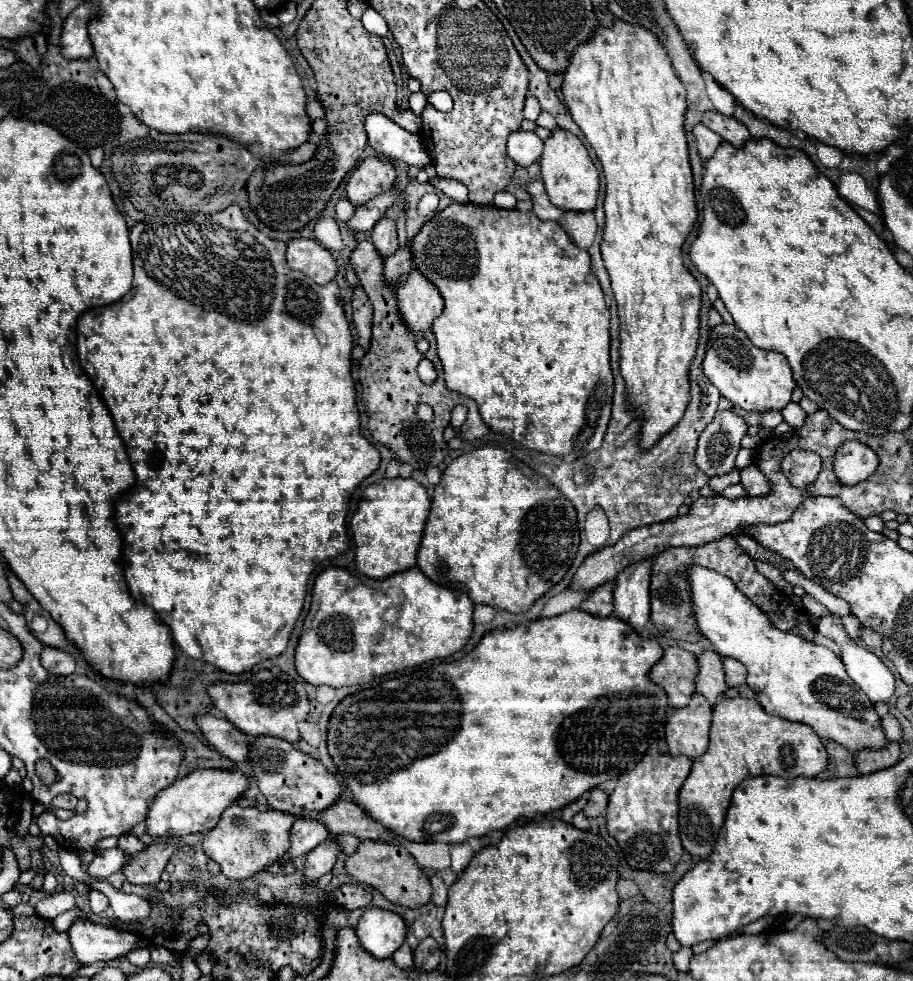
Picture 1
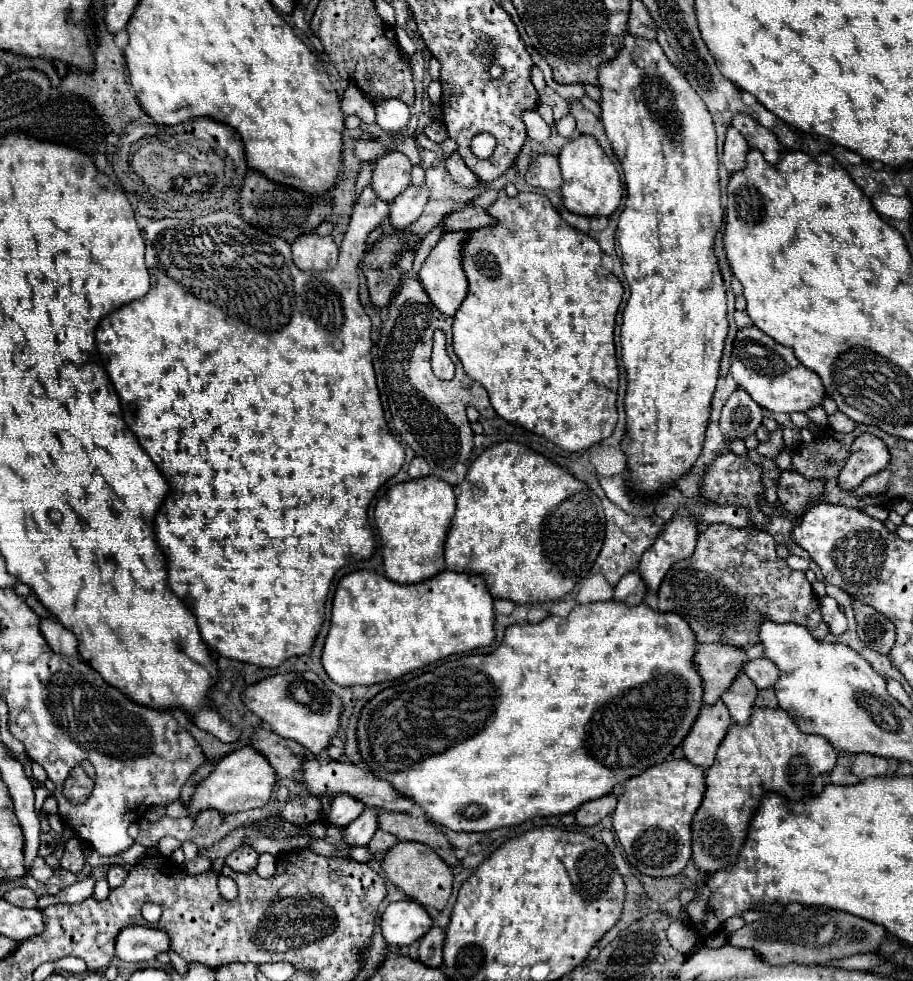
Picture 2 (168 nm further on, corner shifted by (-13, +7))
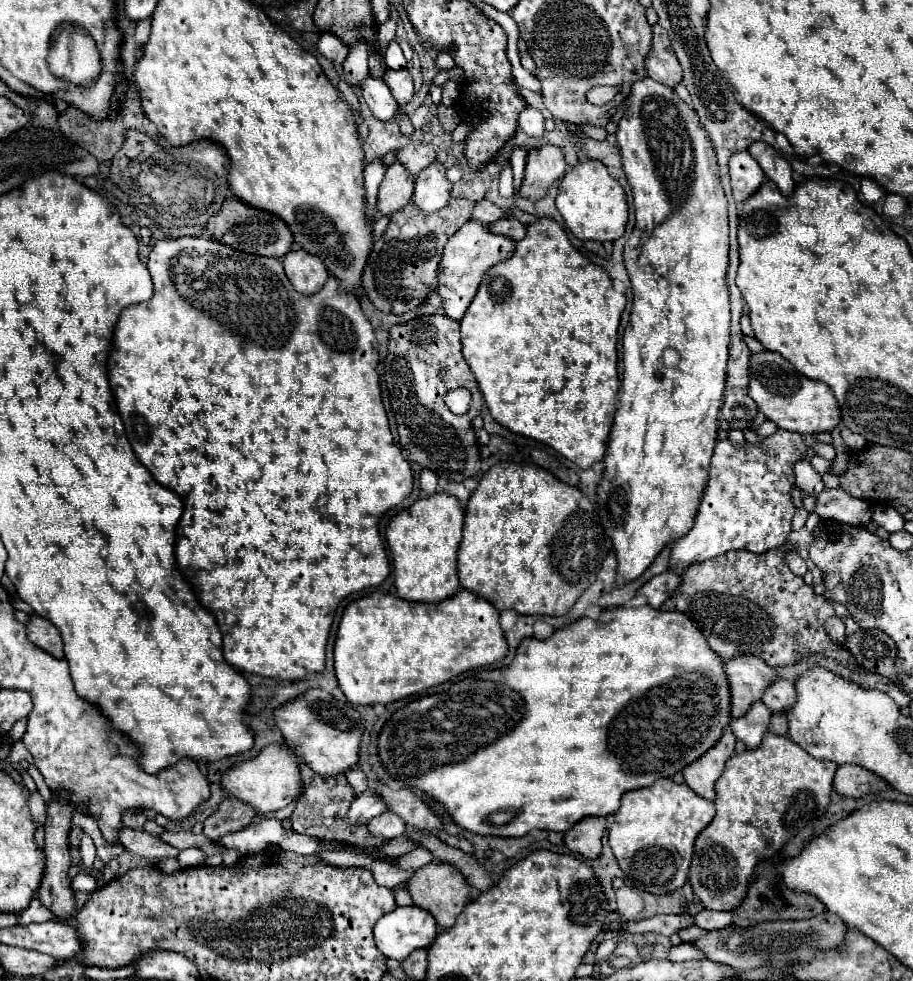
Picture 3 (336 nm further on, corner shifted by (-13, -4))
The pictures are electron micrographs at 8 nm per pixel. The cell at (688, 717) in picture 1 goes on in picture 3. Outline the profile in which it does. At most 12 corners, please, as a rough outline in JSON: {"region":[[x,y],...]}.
{"region":[[735,735],[721,739],[683,769],[685,783],[715,799],[715,781],[733,755]]}

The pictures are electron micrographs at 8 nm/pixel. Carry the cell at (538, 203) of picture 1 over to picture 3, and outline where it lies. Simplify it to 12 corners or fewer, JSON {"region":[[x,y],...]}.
{"region":[[557,145],[529,149],[519,197],[537,201],[565,175]]}

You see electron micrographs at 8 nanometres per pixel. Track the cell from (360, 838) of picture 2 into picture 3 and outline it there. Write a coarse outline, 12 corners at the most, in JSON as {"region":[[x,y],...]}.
{"region":[[389,811],[367,825],[371,835],[395,839],[405,823]]}

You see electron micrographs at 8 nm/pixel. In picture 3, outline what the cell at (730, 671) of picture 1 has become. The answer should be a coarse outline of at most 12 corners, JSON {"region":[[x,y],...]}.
{"region":[[787,679],[773,681],[761,701],[771,711],[793,705],[795,685]]}

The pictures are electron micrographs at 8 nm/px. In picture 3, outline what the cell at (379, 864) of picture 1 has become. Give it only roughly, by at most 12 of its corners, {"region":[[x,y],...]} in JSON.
{"region":[[431,861],[407,881],[413,905],[447,929],[469,885],[449,863]]}

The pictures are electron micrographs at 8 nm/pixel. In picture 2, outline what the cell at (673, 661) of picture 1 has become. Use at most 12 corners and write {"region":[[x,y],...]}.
{"region":[[699,644],[705,704],[715,704],[749,662],[743,648]]}

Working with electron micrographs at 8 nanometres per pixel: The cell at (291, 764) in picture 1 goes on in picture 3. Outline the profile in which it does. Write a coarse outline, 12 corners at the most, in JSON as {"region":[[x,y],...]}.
{"region":[[411,789],[373,791],[409,829],[441,829],[439,817]]}

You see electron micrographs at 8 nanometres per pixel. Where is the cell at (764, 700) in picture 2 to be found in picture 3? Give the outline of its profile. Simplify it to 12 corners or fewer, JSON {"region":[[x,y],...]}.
{"region":[[783,711],[771,713],[769,731],[787,735]]}

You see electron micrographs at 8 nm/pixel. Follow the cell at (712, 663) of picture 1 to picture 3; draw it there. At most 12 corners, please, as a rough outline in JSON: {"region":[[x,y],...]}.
{"region":[[755,701],[729,727],[749,749],[761,743],[771,711]]}

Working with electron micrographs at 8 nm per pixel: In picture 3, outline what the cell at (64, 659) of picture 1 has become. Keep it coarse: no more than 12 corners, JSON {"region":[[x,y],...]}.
{"region":[[31,617],[27,637],[57,659],[65,659],[63,639],[53,623]]}

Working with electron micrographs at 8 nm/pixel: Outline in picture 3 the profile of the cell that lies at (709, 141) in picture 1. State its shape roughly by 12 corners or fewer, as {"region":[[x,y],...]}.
{"region":[[737,151],[729,159],[735,201],[745,201],[765,175],[759,163]]}

